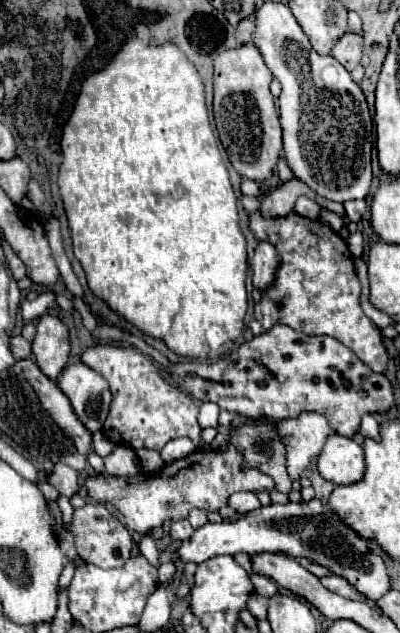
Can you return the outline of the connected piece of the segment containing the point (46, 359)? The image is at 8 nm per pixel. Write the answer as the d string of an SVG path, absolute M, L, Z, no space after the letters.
M50 314L38 318L38 332L32 340L32 354L40 370L50 380L56 380L58 374L64 370L70 354L68 328L60 318L54 318Z

